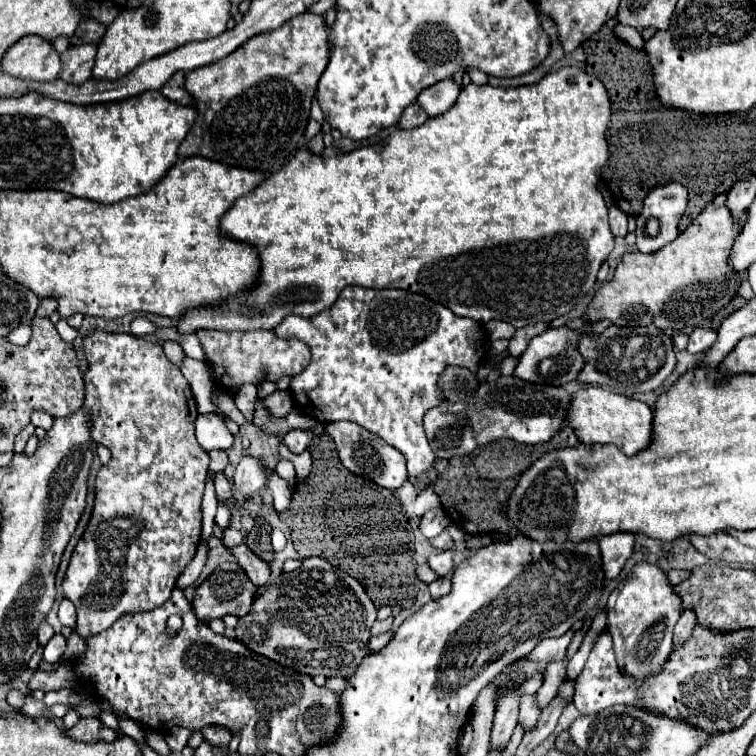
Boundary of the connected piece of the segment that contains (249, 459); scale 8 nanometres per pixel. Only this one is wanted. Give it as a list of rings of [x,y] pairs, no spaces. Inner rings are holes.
[[[245,454],[235,470],[235,482],[233,482],[235,494],[239,494],[245,500],[249,498],[249,494],[255,494],[267,482],[265,468],[267,466],[265,466],[263,458]]]

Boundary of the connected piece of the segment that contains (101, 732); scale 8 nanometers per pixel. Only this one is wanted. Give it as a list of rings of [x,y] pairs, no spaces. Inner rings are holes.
[[[81,718],[73,728],[67,730],[67,734],[73,740],[89,742],[89,740],[103,740],[103,742],[113,742],[119,734],[107,726],[103,726],[97,718]]]

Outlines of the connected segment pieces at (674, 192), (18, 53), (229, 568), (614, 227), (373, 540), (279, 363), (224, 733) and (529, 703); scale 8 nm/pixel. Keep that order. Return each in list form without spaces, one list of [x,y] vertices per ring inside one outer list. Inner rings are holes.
[[[669,182],[657,186],[643,200],[643,210],[637,216],[637,248],[639,252],[655,252],[673,242],[679,234],[679,218],[687,208],[687,188]]]
[[[25,36],[5,52],[1,70],[17,78],[49,82],[59,78],[61,60],[53,46],[39,40],[39,36]]]
[[[225,562],[195,590],[191,604],[201,622],[227,614],[241,618],[251,610],[253,592],[255,588],[249,584],[245,572],[241,572],[241,566],[237,562]]]
[[[617,206],[609,208],[609,224],[611,224],[611,232],[615,236],[627,234],[627,220],[629,220],[629,216],[623,210],[619,210]]]
[[[329,434],[317,438],[317,446],[311,450],[313,454],[313,472],[311,476],[301,482],[293,494],[291,510],[283,512],[285,522],[291,530],[291,540],[295,550],[301,558],[319,556],[329,560],[335,568],[347,572],[349,576],[357,578],[365,588],[369,598],[373,600],[375,608],[381,606],[395,606],[411,608],[413,598],[417,596],[417,578],[415,578],[415,548],[413,548],[413,528],[391,490],[385,490],[345,468],[337,460],[335,444]]]
[[[197,330],[201,336],[201,344],[207,354],[207,362],[213,370],[213,378],[217,388],[221,390],[237,390],[241,384],[263,382],[263,372],[267,372],[267,380],[275,382],[283,376],[295,376],[309,366],[311,352],[305,348],[301,340],[285,340],[275,336],[273,330],[251,330],[251,332],[221,332],[221,330]]]
[[[205,726],[201,732],[203,732],[203,738],[205,738],[211,746],[229,746],[231,730],[221,728],[221,726]]]
[[[525,694],[521,696],[521,702],[519,702],[519,724],[523,726],[525,732],[533,730],[537,726],[537,720],[539,720],[539,704],[537,704],[537,696],[535,694]]]

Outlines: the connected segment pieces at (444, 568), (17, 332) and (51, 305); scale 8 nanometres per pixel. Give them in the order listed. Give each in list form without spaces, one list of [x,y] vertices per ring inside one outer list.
[[[447,550],[447,552],[441,552],[441,554],[431,554],[427,558],[427,564],[431,566],[431,570],[443,578],[445,574],[449,574],[449,570],[453,568],[453,550]]]
[[[31,326],[15,328],[7,338],[9,338],[13,344],[27,344],[27,342],[29,342],[29,338],[31,338]]]
[[[43,298],[41,304],[39,304],[39,308],[37,308],[37,314],[39,314],[41,318],[49,318],[55,310],[57,310],[57,300],[53,300],[53,298]]]

